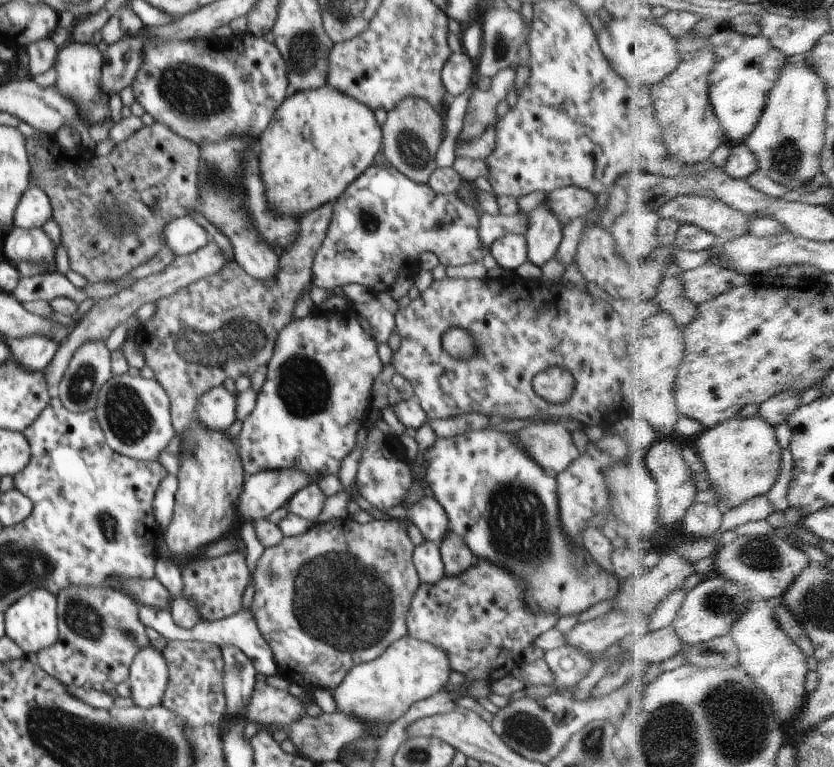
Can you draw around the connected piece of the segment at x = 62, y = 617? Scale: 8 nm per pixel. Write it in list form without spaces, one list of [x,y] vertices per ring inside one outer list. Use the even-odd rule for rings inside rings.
[[[70,585],[68,588],[61,590],[57,598],[57,611],[58,611],[58,626],[59,626],[59,639],[54,643],[54,646],[41,650],[36,656],[36,664],[45,670],[50,676],[56,678],[67,687],[82,687],[86,682],[90,684],[103,684],[107,686],[115,686],[120,682],[126,682],[129,679],[129,672],[132,661],[139,650],[150,644],[148,635],[144,632],[145,626],[140,622],[138,616],[138,607],[128,595],[114,589],[105,589],[104,587],[83,587],[78,585]]]

